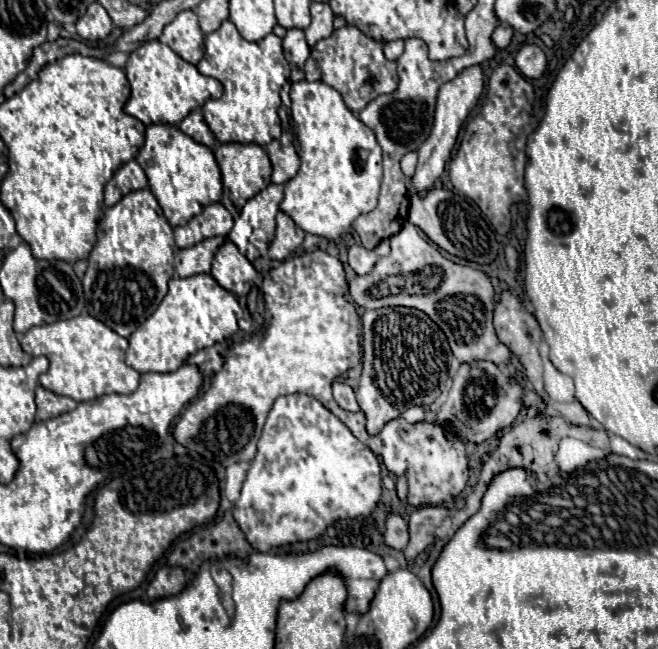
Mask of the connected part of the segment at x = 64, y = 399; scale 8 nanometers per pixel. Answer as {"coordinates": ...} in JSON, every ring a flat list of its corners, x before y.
{"coordinates":[[42,386,36,388,36,422,44,422,48,418,60,416,64,412,70,412,76,408,76,400,68,398,68,396,58,396]]}

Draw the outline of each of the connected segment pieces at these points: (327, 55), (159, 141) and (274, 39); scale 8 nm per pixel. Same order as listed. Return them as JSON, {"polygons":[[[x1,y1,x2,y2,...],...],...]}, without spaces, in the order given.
{"polygons":[[[352,24,334,30,328,38,320,40,312,48,310,58,304,64,304,72,308,82,320,80,336,88,352,112,360,112,376,96,396,92,396,84,398,84,398,64,392,62,390,66,388,58,384,56,384,44,372,40,370,36,364,36,364,32,360,32,360,28]],[[150,124,146,140,138,150,136,162,148,176,148,186,156,196,170,226,184,226,204,206,218,202,222,196,220,168,208,146,194,142,190,136,170,124]],[[230,20,204,38,204,58,198,62,198,70,222,82,224,94,220,100,208,100,202,106,204,120,212,134,220,142,256,142,266,146,280,136,280,90,290,78,290,64,284,58,282,40,274,34,260,42,246,42]]]}

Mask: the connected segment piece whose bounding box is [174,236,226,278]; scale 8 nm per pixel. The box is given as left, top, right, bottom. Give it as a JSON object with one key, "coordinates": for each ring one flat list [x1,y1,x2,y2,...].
{"coordinates":[[216,236,216,238,206,238,190,248,180,248,174,254,174,266,176,266,176,274,186,278,186,276,194,276,194,274,202,274,202,272,210,272,210,264,214,258,214,252,218,250,218,246,224,242,226,238]]}

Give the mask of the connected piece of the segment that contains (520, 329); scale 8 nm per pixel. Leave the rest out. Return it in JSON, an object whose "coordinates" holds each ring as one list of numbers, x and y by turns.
{"coordinates":[[504,292,494,310,494,326,498,338,520,358,524,364,526,376,536,388,542,392,542,358,538,354,538,344,542,340,542,332,534,316,522,310,520,300,512,292]]}

